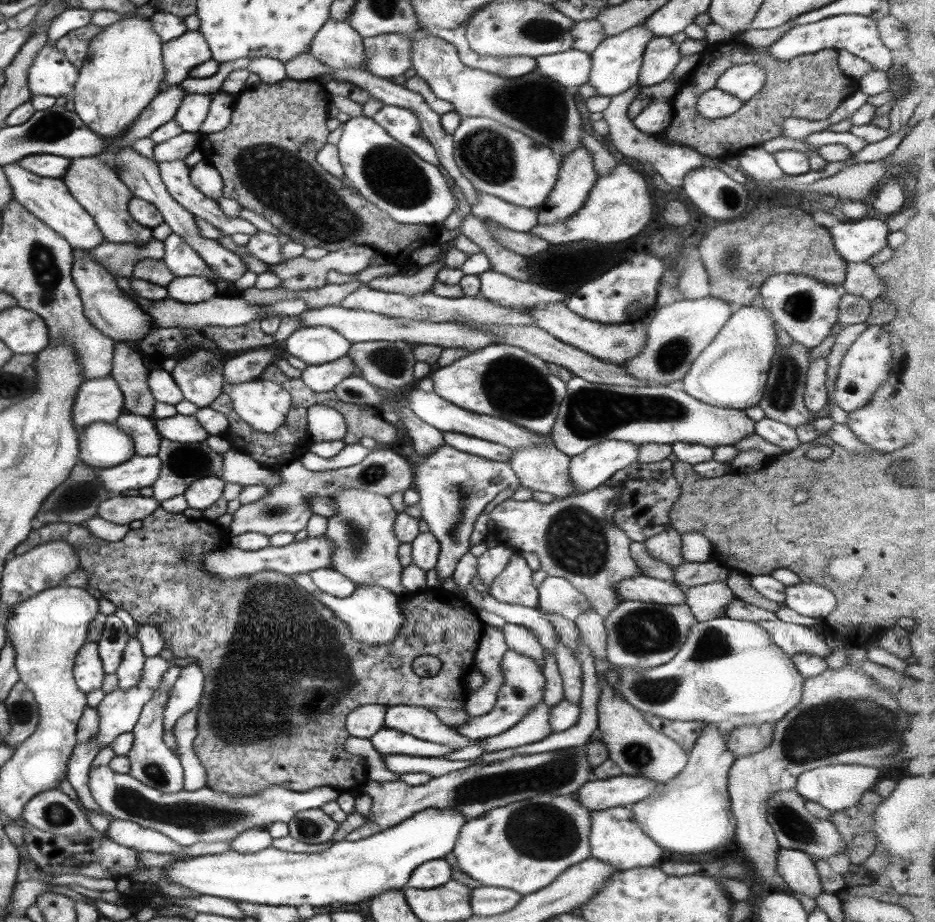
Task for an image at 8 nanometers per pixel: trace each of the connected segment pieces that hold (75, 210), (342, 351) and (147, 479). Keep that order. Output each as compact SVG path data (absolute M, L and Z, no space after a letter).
M18 163L7 164L5 169L11 187L14 189L15 199L19 201L19 204L28 209L43 224L52 228L52 231L62 236L72 249L89 252L105 242L105 237L92 216L70 194L62 179L51 179L32 174L30 170Z
M300 327L286 340L286 352L308 365L333 362L348 355L351 343L333 328Z
M134 455L130 460L106 468L98 474L101 487L106 488L111 496L127 490L140 490L152 487L162 470L162 461L158 455Z

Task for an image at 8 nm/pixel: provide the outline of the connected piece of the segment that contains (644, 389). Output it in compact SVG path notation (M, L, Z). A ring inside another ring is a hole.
M573 376L567 382L567 395L560 403L549 436L560 452L574 457L603 440L624 440L638 445L685 442L710 448L730 446L754 433L755 426L756 422L744 411L700 402L679 386L598 384Z

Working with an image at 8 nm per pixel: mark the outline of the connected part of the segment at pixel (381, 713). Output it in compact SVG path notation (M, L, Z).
M366 704L355 708L347 716L345 725L349 736L370 739L385 726L387 707L380 704Z

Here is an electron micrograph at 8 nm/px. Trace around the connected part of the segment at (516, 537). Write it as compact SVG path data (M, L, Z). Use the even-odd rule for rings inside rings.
M604 485L586 493L555 499L551 503L508 499L491 512L476 516L470 546L485 542L495 532L500 545L514 549L517 554L536 554L547 576L568 580L588 598L593 609L606 618L622 602L616 585L624 579L642 575L630 554L632 541L612 522L612 512L618 501L619 493ZM488 520L495 522L494 531L488 527Z

